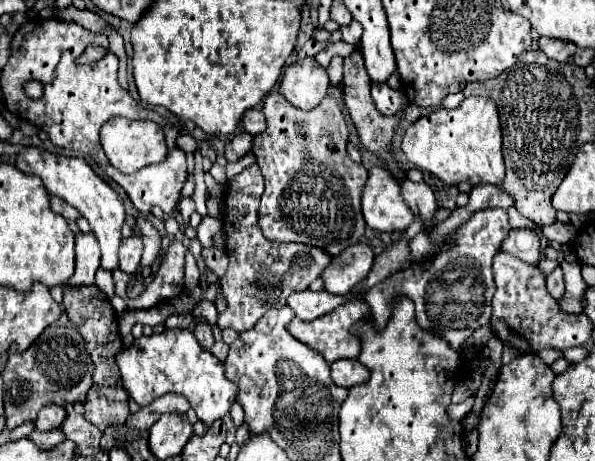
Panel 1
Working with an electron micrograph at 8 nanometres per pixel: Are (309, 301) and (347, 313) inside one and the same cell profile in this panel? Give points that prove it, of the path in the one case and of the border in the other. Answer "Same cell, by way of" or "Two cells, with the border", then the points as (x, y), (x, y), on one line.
Two cells, with the border (295, 317), (300, 320), (316, 320), (320, 316), (332, 313), (342, 304), (353, 301)

